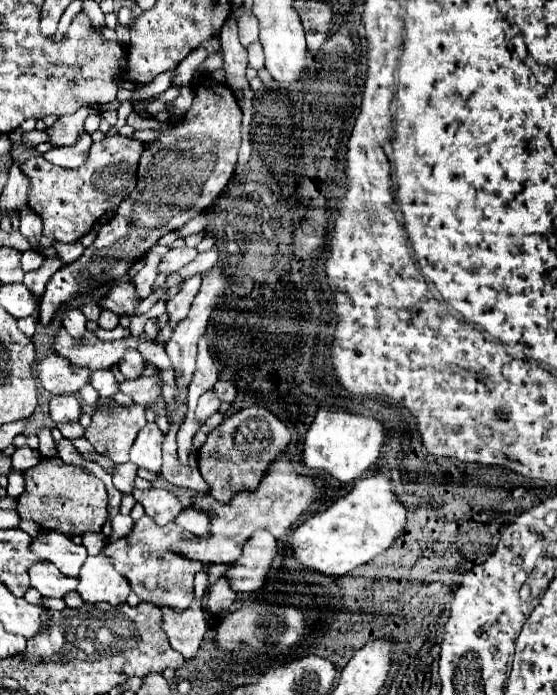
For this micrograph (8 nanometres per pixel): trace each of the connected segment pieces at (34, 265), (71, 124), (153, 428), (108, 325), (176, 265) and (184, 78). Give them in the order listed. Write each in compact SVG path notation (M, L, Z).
M25 251L23 257L21 257L21 267L23 267L25 273L27 271L37 271L43 265L43 261L45 261L45 257L41 253L37 253L37 251Z
M81 107L81 109L77 109L77 111L71 113L71 115L59 117L53 127L47 127L47 131L49 131L49 141L51 141L53 145L57 145L57 147L59 147L59 145L73 145L73 143L77 143L77 139L85 133L83 123L85 123L85 117L87 117L89 113L93 113L93 109Z
M147 423L143 431L139 431L139 437L135 439L131 447L131 461L139 467L145 467L153 473L161 469L161 445L163 445L163 433L155 423Z
M103 311L97 323L99 323L99 327L103 327L103 329L113 329L113 327L119 325L119 315L113 313L113 311Z
M177 247L171 249L167 255L163 255L161 265L159 265L159 273L173 273L179 271L183 265L191 263L197 257L197 249L195 247Z
M213 38L210 41L208 49L199 47L199 49L191 51L191 53L179 63L179 67L177 67L177 75L175 75L175 79L173 79L173 85L179 85L179 87L189 85L189 81L191 81L195 69L197 69L197 67L199 67L199 65L201 65L213 51L217 50L220 45L219 38Z

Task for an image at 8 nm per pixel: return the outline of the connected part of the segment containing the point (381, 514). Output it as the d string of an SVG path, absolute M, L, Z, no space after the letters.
M377 471L371 477L359 479L355 483L355 487L351 489L349 495L337 499L329 509L315 513L313 517L309 517L303 525L299 525L293 531L291 537L291 547L293 547L293 555L297 557L297 561L301 563L301 567L305 569L313 569L313 571L321 571L325 575L345 575L353 569L357 569L359 565L375 559L379 553L383 553L385 549L389 549L395 539L401 535L401 531L405 529L407 523L407 507L399 501L397 493L393 491L393 479L391 479L391 471Z

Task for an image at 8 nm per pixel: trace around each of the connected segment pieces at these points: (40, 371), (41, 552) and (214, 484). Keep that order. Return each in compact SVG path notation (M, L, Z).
M61 355L45 357L37 365L35 375L53 395L77 395L91 381L91 371L87 367L75 367Z
M47 531L45 537L33 541L31 551L35 551L35 555L41 559L57 565L59 571L67 577L77 577L81 565L87 559L87 549L83 545L75 545L59 531Z
M251 405L225 417L223 423L207 435L207 441L197 451L197 465L211 487L211 495L219 503L229 503L233 493L259 485L263 471L267 471L277 453L287 449L289 441L291 435L287 427L269 409Z

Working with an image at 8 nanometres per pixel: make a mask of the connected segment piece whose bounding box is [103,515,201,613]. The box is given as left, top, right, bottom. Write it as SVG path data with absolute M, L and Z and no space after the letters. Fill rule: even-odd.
M143 515L127 537L119 541L109 541L103 551L107 551L107 555L115 559L117 571L129 579L131 589L141 601L155 603L157 607L171 607L173 611L181 613L193 601L193 577L201 569L201 561L187 559L185 555L173 551L171 547L179 539L197 541L199 537L181 529L175 523L157 525L153 519Z

